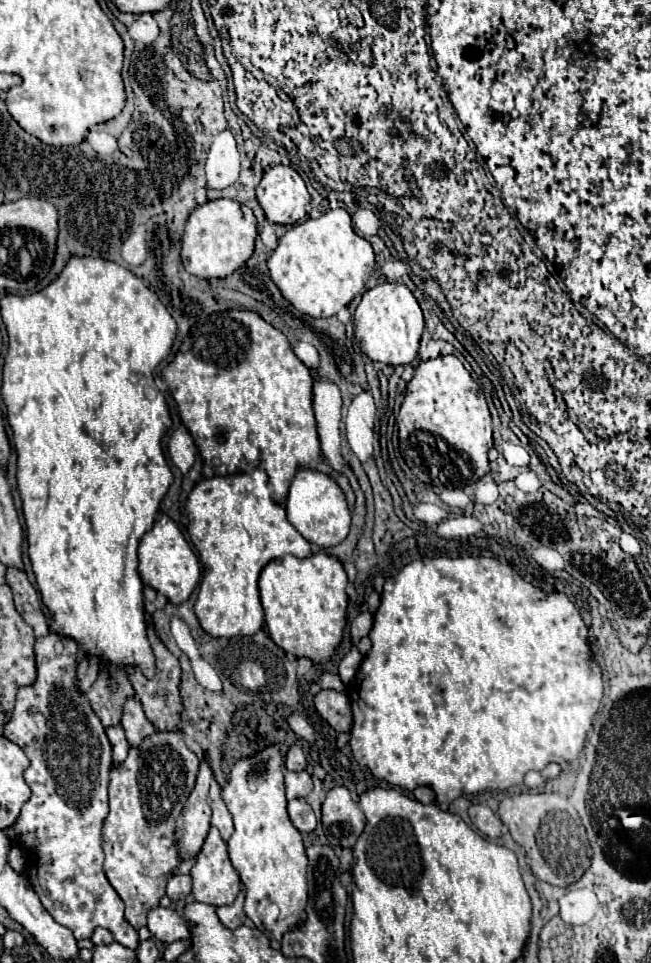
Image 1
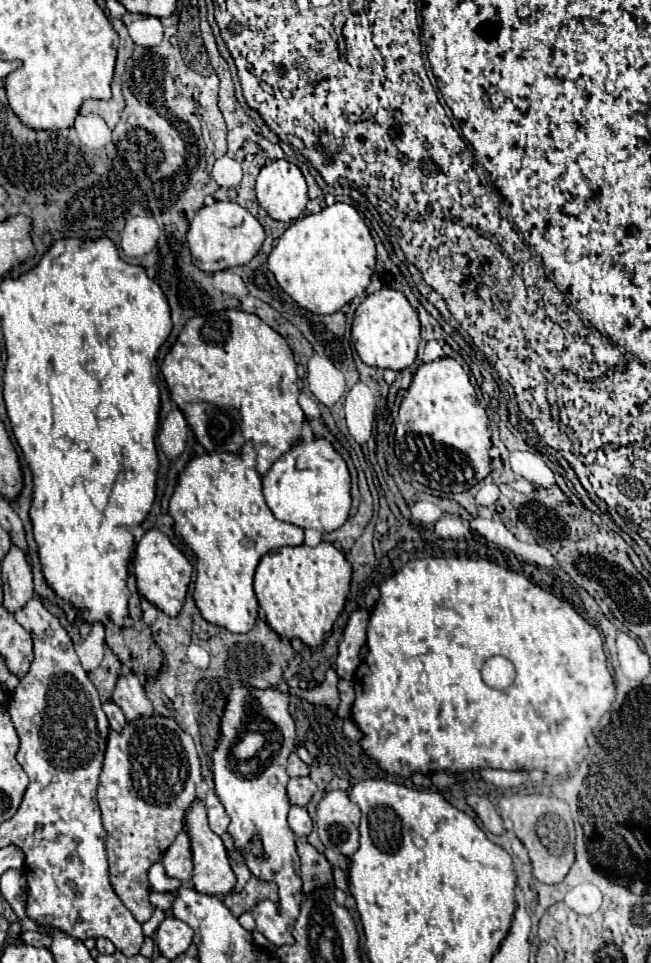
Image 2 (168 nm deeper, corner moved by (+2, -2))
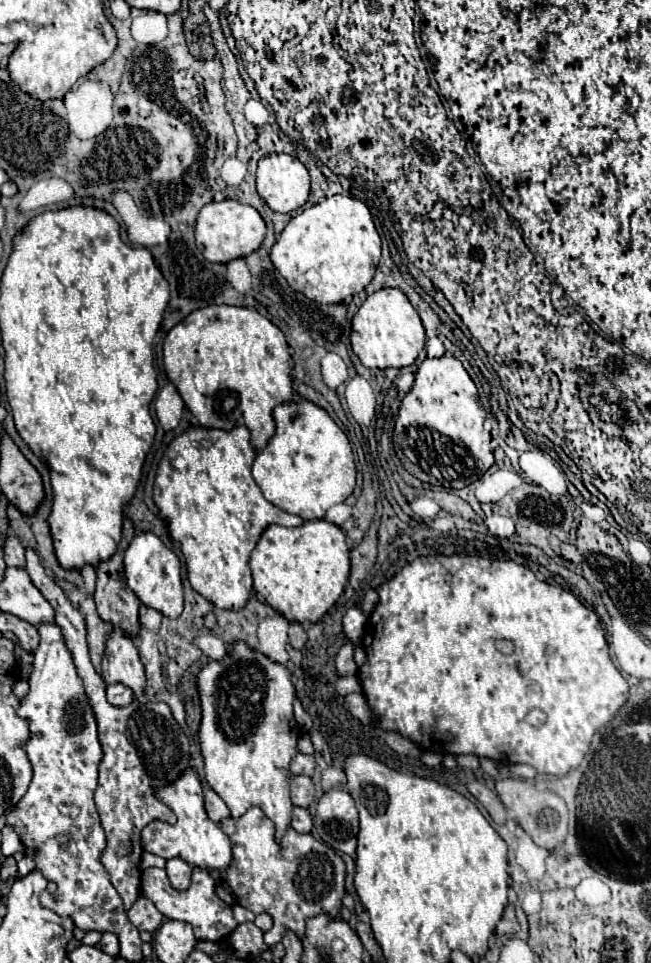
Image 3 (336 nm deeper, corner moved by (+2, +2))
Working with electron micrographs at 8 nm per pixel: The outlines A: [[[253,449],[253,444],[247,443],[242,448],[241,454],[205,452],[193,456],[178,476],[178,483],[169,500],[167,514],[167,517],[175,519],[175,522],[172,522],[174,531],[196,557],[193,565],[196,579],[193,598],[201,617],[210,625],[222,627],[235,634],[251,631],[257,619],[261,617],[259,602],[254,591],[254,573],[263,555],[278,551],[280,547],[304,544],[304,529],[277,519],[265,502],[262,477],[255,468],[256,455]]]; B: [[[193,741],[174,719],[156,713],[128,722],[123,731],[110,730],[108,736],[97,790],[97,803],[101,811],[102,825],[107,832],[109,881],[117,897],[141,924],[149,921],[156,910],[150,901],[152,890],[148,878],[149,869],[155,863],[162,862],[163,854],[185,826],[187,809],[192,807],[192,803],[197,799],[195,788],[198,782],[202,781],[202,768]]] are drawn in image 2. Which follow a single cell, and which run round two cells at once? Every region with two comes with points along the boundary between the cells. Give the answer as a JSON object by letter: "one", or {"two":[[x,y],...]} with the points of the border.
{"A":"one","B":"one"}

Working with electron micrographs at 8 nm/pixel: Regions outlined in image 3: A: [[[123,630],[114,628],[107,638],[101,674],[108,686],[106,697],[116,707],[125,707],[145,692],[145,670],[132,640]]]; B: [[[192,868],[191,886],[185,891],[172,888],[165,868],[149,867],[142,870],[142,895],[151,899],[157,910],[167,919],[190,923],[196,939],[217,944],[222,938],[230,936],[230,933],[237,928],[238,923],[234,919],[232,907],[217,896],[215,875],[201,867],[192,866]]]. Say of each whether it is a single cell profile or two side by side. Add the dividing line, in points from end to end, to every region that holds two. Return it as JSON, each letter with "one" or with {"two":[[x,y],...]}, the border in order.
{"A":{"two":[[107,685],[114,682],[122,682],[132,690],[136,697]]},"B":"one"}

